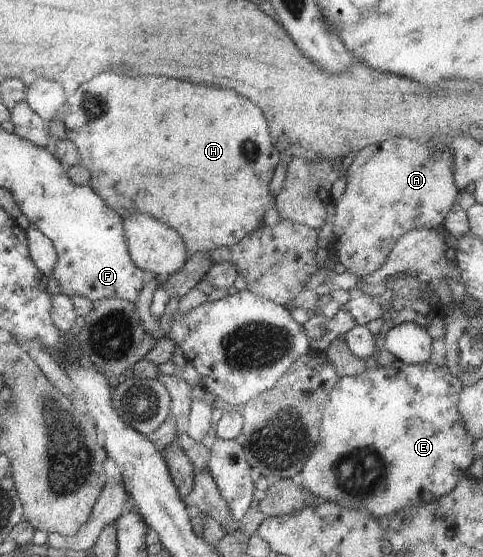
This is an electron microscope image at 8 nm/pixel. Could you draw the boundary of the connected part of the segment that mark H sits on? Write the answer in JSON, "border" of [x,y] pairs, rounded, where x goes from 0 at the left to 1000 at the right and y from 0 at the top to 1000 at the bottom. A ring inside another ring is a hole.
{"border":[[[211,131],[199,142],[178,149],[178,178],[174,178],[174,153],[153,165],[141,178],[145,203],[128,206],[135,221],[139,246],[170,276],[170,293],[188,311],[184,334],[234,375],[253,393],[282,384],[304,384],[323,391],[377,418],[393,460],[410,452],[441,452],[451,445],[480,443],[497,436],[522,415],[532,413],[545,402],[547,386],[555,375],[569,372],[573,352],[559,346],[559,325],[567,318],[567,307],[584,284],[563,257],[563,242],[555,232],[555,217],[534,189],[526,189],[518,178],[501,174],[489,163],[472,160],[439,160],[427,153],[402,153],[373,142],[352,138],[253,138],[240,131]]]}

